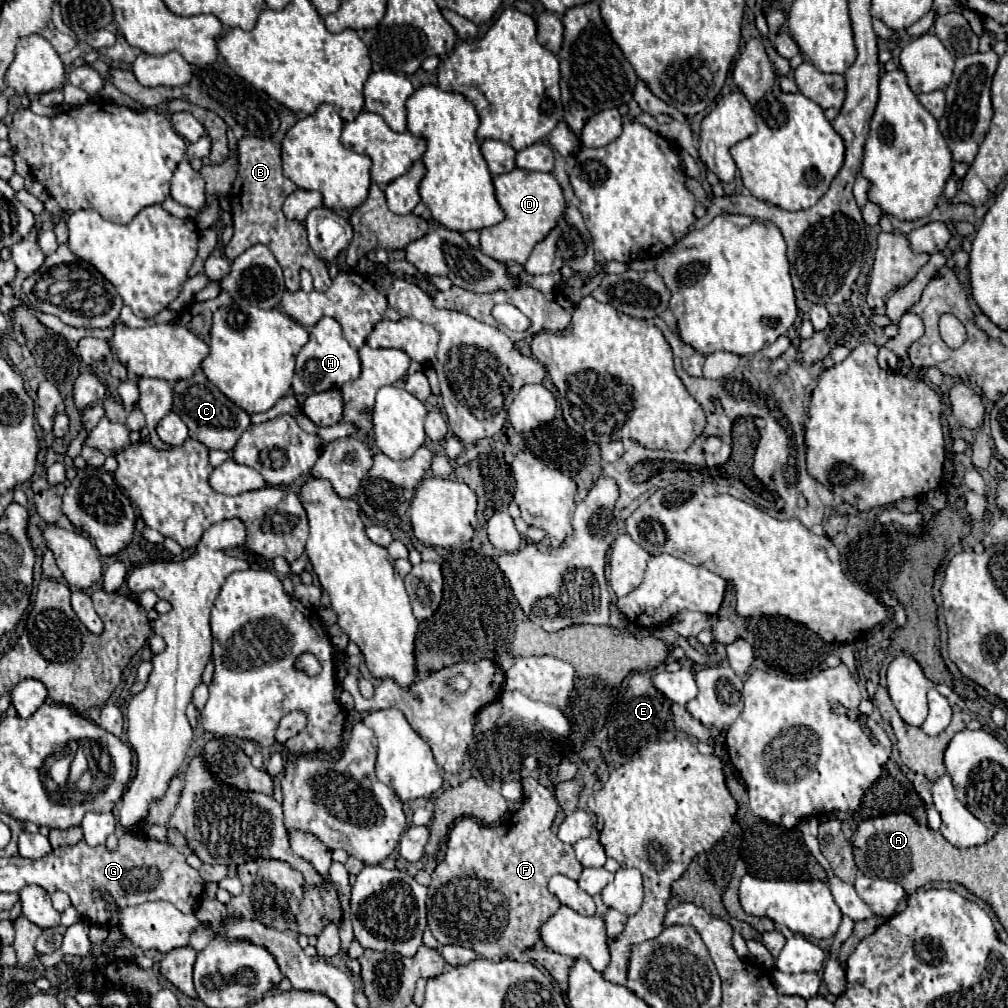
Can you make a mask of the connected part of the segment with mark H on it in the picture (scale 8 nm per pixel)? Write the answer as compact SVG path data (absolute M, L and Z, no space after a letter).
M324 317L310 331L310 341L300 349L296 357L296 373L292 389L296 395L308 397L312 393L322 393L328 389L340 389L340 385L360 377L360 357L354 347L344 339L342 327L336 319Z

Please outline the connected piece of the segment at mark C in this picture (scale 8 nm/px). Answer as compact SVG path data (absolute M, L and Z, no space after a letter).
M196 371L194 377L186 381L174 383L174 413L186 423L190 437L202 441L210 449L220 449L230 453L240 439L240 433L252 425L250 415L234 405L226 395L220 393L216 385L212 385L202 371Z

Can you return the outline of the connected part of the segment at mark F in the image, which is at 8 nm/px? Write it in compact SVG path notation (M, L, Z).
M532 777L522 779L522 787L524 805L506 825L490 827L472 817L464 817L450 831L446 857L432 873L426 901L428 927L440 945L468 947L490 961L520 959L520 955L540 939L540 925L544 925L544 921L548 921L560 909L560 901L546 889L548 879L556 873L562 873L570 879L580 877L582 865L576 861L572 845L562 843L552 833L552 821L558 811L556 797Z

